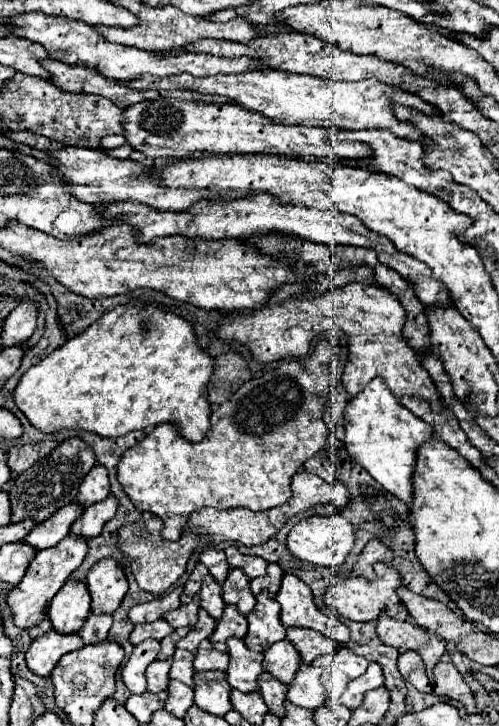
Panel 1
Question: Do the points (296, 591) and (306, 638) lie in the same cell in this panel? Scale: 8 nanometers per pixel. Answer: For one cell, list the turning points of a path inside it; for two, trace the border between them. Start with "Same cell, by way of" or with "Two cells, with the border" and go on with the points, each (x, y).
Two cells, with the border (286, 630), (291, 627), (314, 629), (336, 641), (339, 647)

